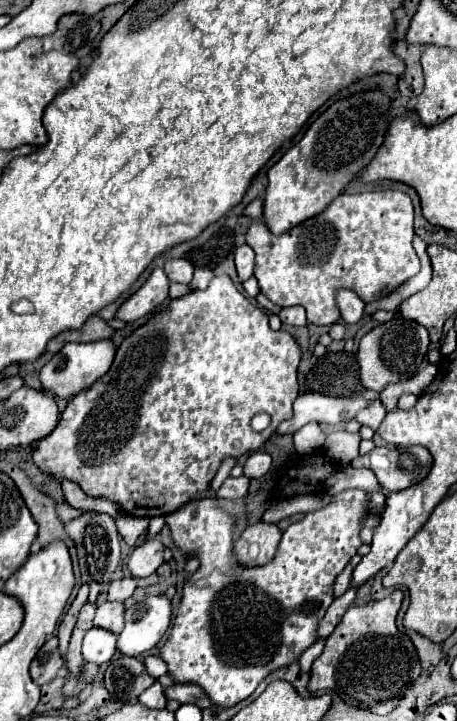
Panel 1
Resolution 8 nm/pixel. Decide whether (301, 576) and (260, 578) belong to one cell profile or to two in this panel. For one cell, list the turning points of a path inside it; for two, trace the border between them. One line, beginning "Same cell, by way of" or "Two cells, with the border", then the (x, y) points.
Same cell, by way of (298, 568), (290, 572), (285, 578), (280, 570)

